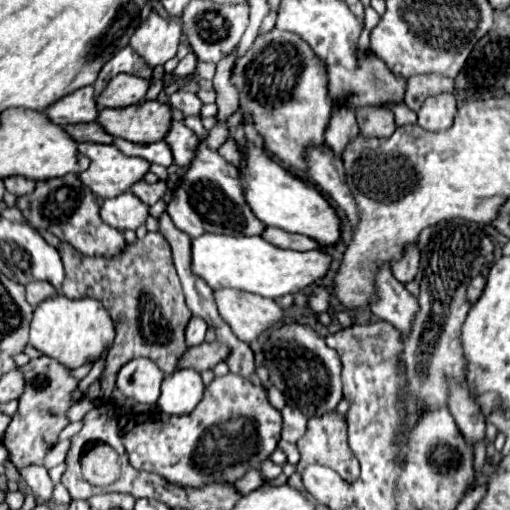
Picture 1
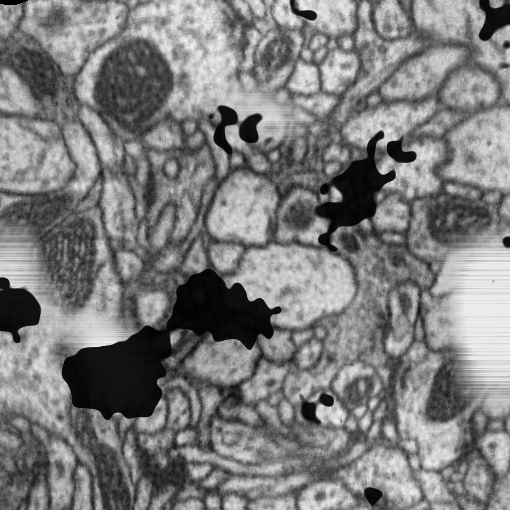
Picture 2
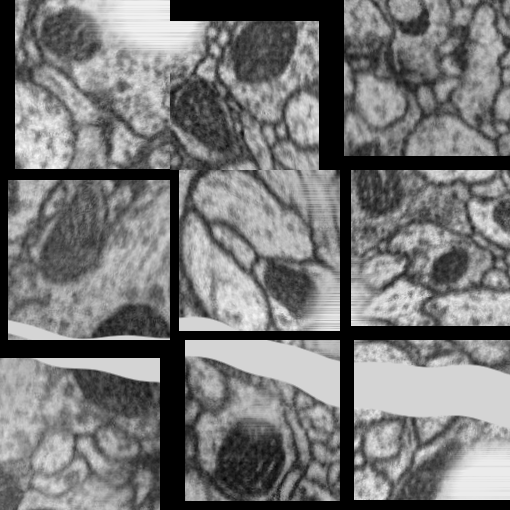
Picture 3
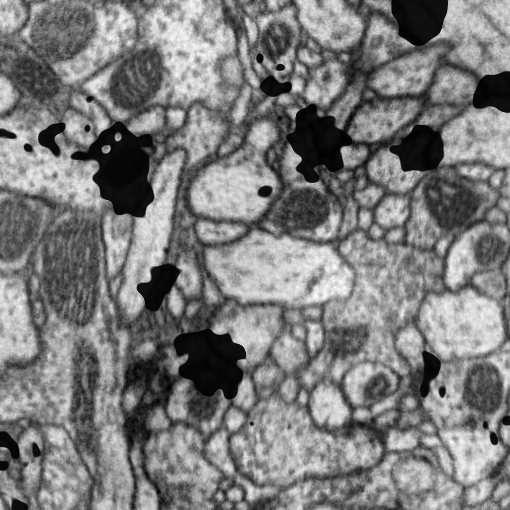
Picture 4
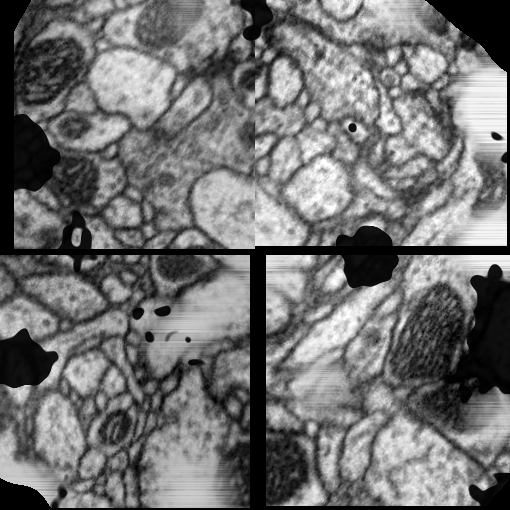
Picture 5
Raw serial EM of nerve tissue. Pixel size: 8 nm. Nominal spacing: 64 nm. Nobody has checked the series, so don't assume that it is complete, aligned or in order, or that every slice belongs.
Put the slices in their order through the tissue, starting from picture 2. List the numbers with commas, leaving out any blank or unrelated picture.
2, 5, 4, 1, 3

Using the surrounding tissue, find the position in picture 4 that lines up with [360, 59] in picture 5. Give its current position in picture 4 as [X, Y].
[270, 485]

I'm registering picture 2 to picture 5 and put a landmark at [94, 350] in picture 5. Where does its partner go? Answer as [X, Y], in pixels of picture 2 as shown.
[335, 94]

